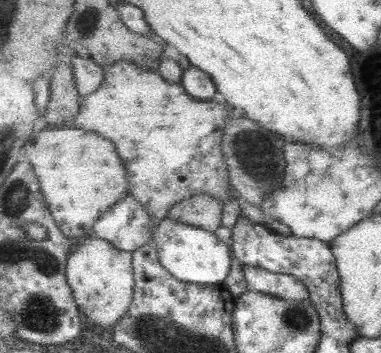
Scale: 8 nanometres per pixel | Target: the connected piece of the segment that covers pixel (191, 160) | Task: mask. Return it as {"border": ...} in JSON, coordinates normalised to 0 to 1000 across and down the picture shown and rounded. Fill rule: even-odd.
{"border":[[[323,170],[278,195],[278,224],[260,261],[228,278],[215,275],[213,317],[186,351],[234,374],[255,374],[307,408],[312,442],[323,442],[323,465],[333,465],[333,482],[344,487],[341,550],[386,586],[402,649],[428,629],[459,581],[512,552],[549,547],[583,572],[601,555],[625,555],[609,533],[601,467],[580,419],[593,346],[598,334],[614,334],[622,317],[601,289],[522,283],[501,272],[478,235],[449,238],[417,204]]]}

